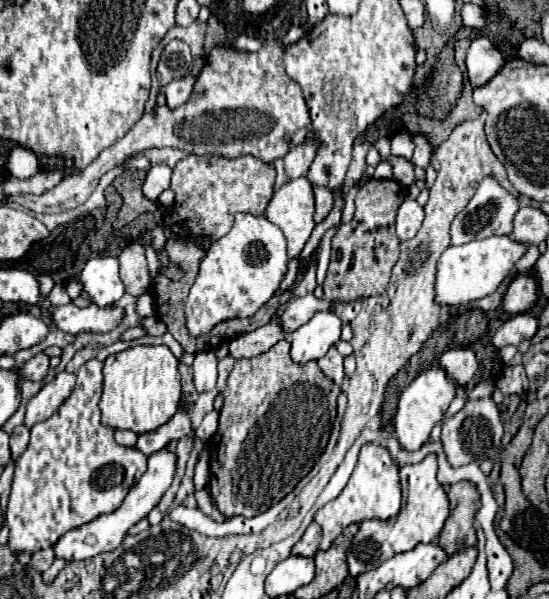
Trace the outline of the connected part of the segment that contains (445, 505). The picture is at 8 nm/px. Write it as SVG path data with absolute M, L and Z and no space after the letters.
M429 453L421 463L405 465L399 469L402 489L401 508L399 515L389 521L363 521L359 531L355 533L351 547L347 549L347 565L349 575L357 577L359 573L371 571L379 567L389 557L411 551L419 543L431 543L439 537L445 519L449 515L449 501L443 487L435 479L437 475L437 457Z

